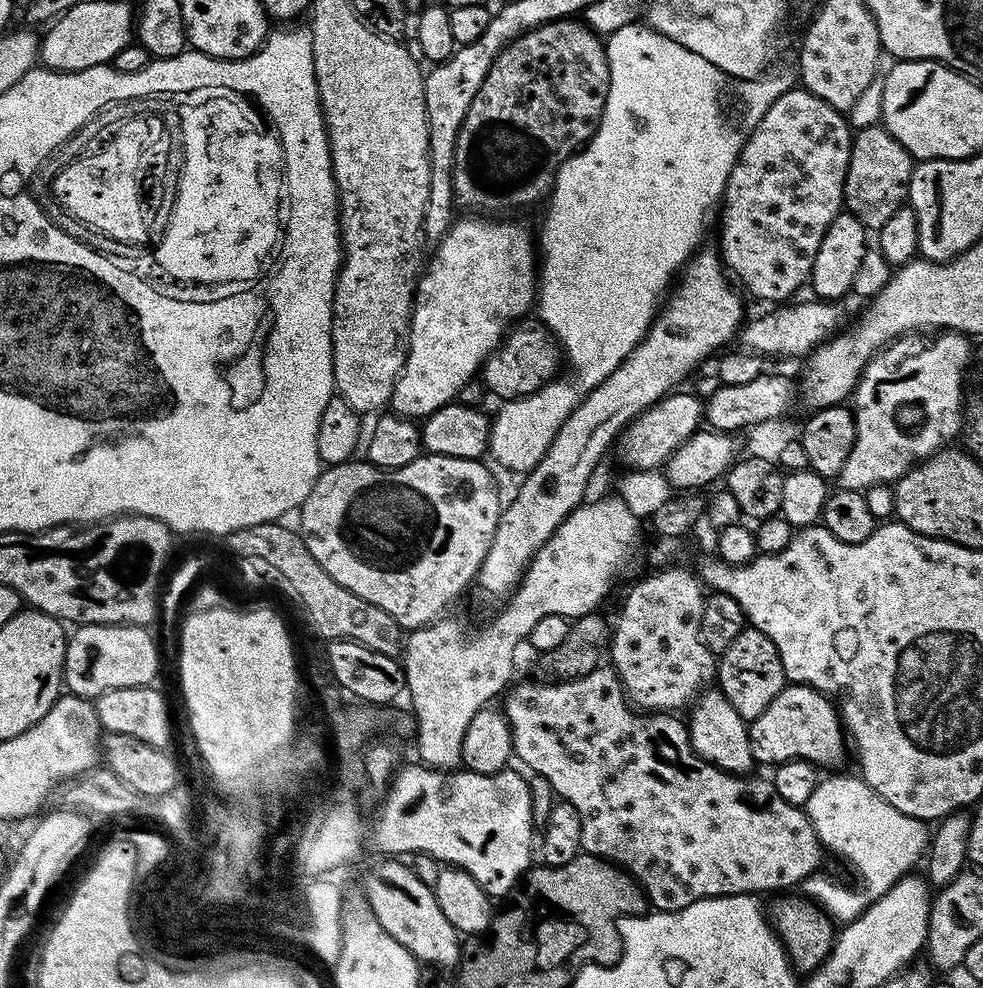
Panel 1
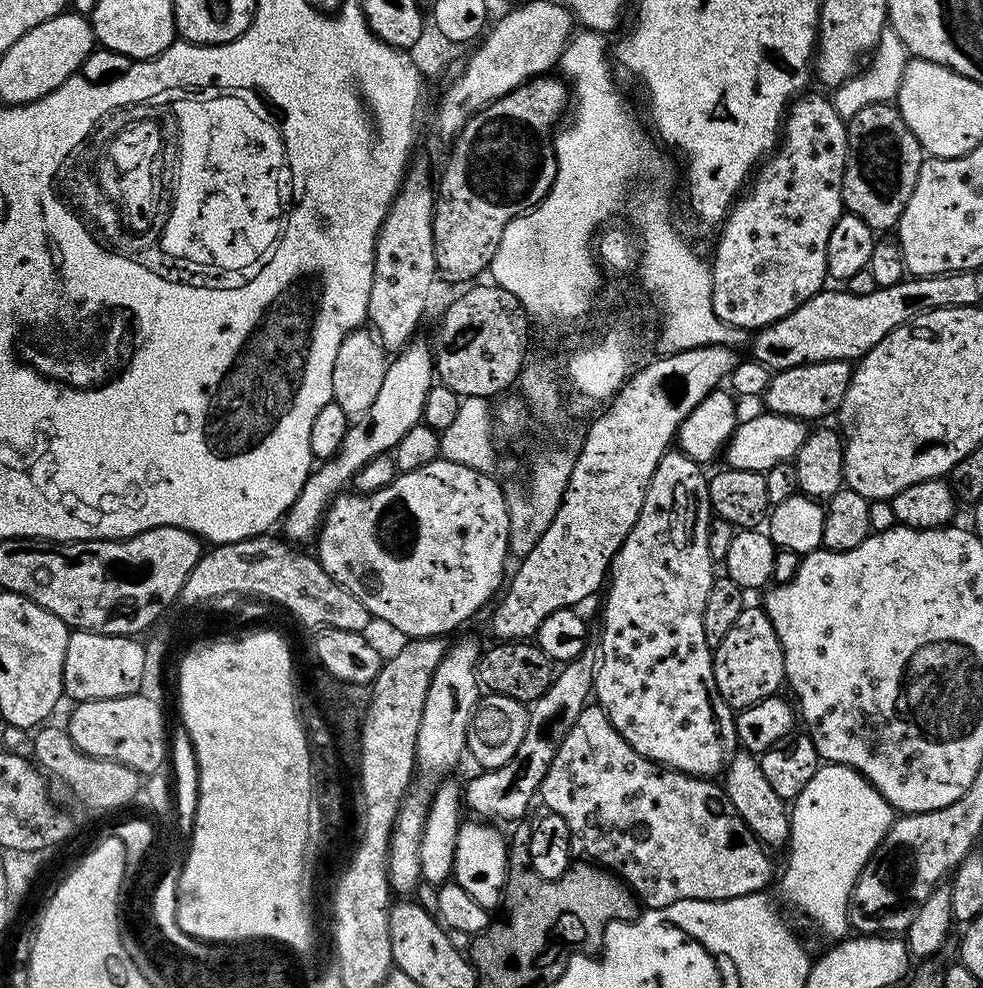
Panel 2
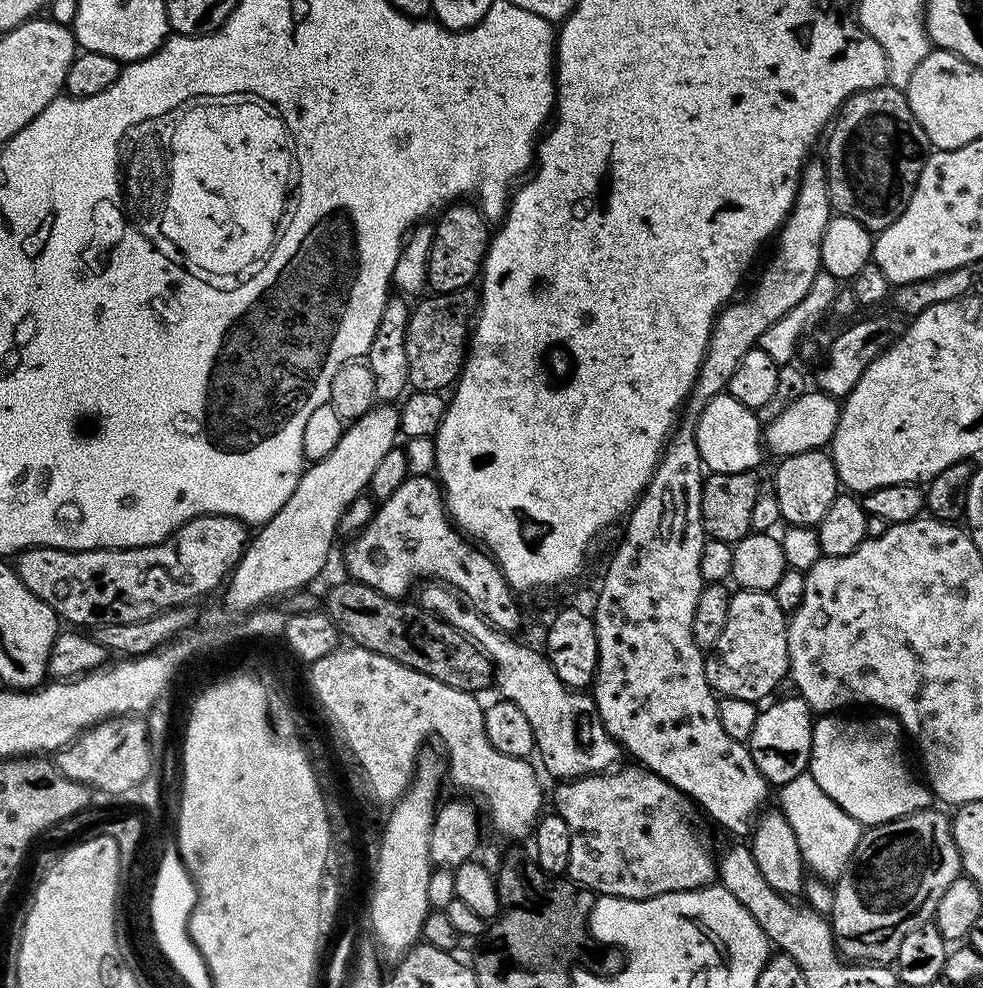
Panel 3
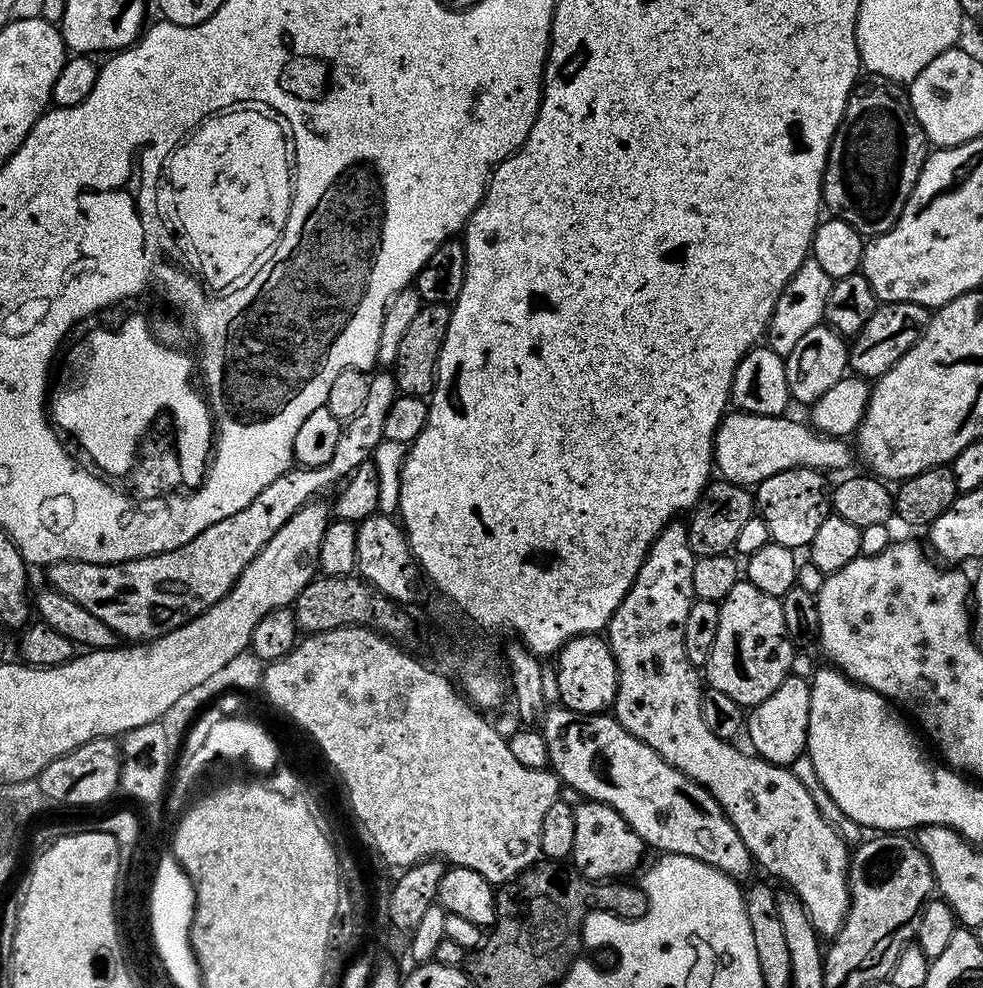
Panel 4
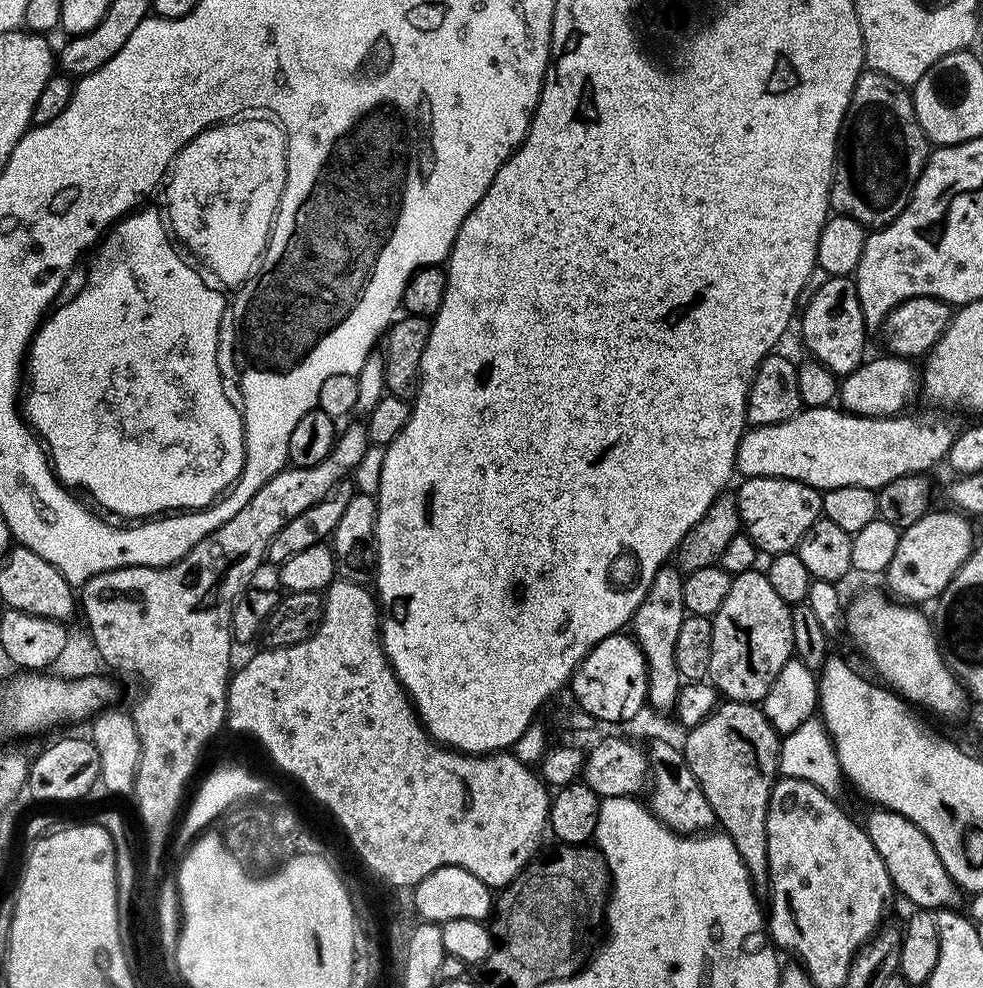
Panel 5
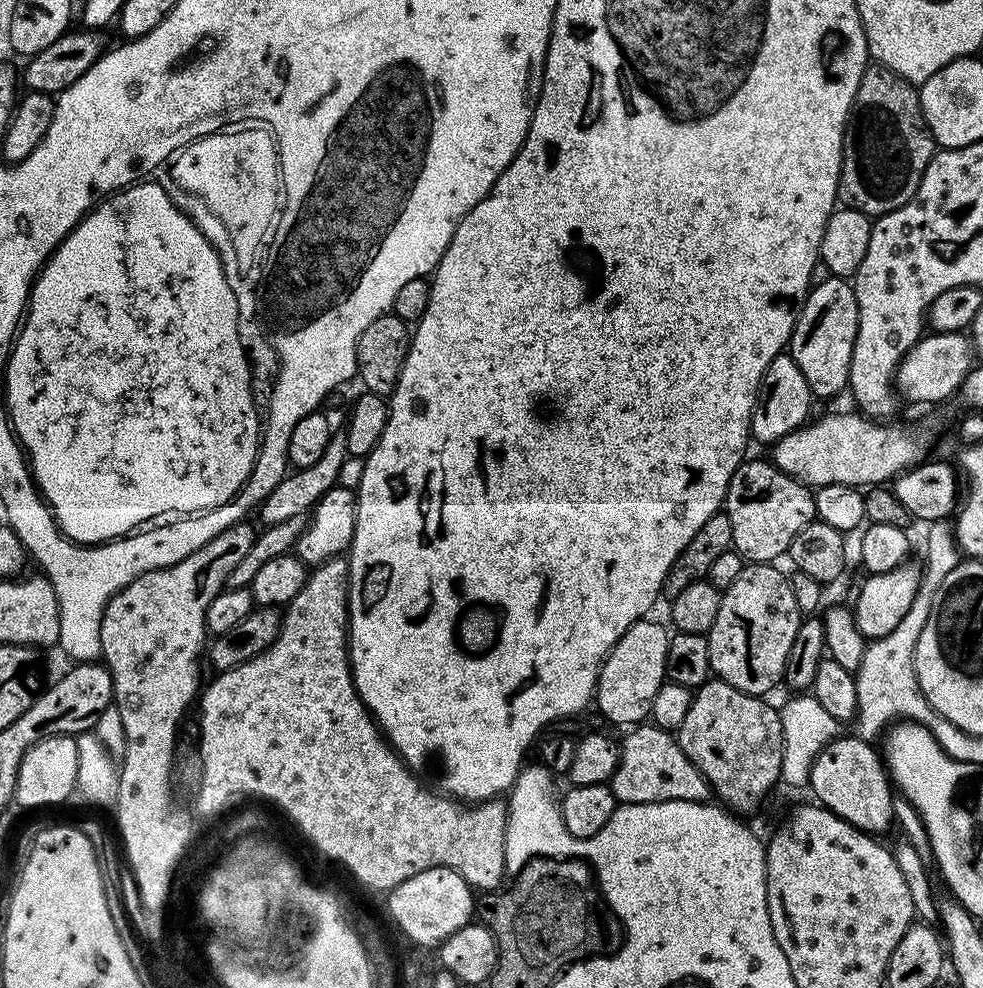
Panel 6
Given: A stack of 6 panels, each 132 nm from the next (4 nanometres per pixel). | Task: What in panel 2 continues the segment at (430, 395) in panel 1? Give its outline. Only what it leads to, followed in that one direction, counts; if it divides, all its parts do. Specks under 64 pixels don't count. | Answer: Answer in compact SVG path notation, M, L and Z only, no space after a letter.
M413 339L411 344L391 357L386 378L382 378L382 387L378 390L378 398L374 398L374 406L370 406L366 418L357 419L349 427L339 452L332 459L323 461L319 467L309 472L308 481L304 483L298 498L289 506L282 520L283 535L293 545L304 546L307 540L308 543L315 541L328 505L351 485L356 471L366 466L370 458L391 453L402 434L423 421L426 396L430 394L438 373L429 341L427 344L420 339Z

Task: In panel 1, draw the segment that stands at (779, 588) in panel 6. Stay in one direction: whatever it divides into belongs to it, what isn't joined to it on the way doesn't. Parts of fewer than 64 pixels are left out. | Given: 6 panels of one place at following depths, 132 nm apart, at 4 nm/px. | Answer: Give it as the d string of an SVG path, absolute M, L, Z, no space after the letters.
M745 626L742 634L730 642L730 646L718 656L718 687L724 697L738 710L745 722L751 722L778 698L778 694L786 687L782 658L778 658L778 650L774 650L774 642L766 638L754 627Z

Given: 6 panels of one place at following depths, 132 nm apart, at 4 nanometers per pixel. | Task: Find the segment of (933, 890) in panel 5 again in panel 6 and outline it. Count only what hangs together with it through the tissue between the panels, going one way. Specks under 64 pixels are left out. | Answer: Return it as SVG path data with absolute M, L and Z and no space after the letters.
M840 734L829 742L826 747L817 754L813 763L812 772L809 774L808 784L817 801L829 808L834 814L841 816L846 822L850 822L862 832L869 834L881 834L888 827L893 827L892 799L894 788L890 783L887 767L882 759L881 753L872 749L873 745L866 740L859 740L853 734Z

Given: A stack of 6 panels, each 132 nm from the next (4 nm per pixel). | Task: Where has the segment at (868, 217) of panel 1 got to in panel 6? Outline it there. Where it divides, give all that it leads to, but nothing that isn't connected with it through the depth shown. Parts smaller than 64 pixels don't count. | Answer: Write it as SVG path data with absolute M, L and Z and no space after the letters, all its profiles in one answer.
M875 62L869 63L862 74L862 82L858 86L856 97L852 103L852 111L848 113L848 126L844 130L844 157L840 159L840 184L836 188L839 203L843 205L843 207L865 212L870 218L885 216L888 212L893 212L902 206L906 206L906 202L910 202L910 198L914 198L914 194L922 182L922 174L926 170L926 166L930 166L930 162L937 151L938 145L936 141L932 139L932 132L928 129L924 111L920 105L919 91L917 91L909 80L902 78L898 74L894 74L894 70L890 70L886 66L882 66Z

